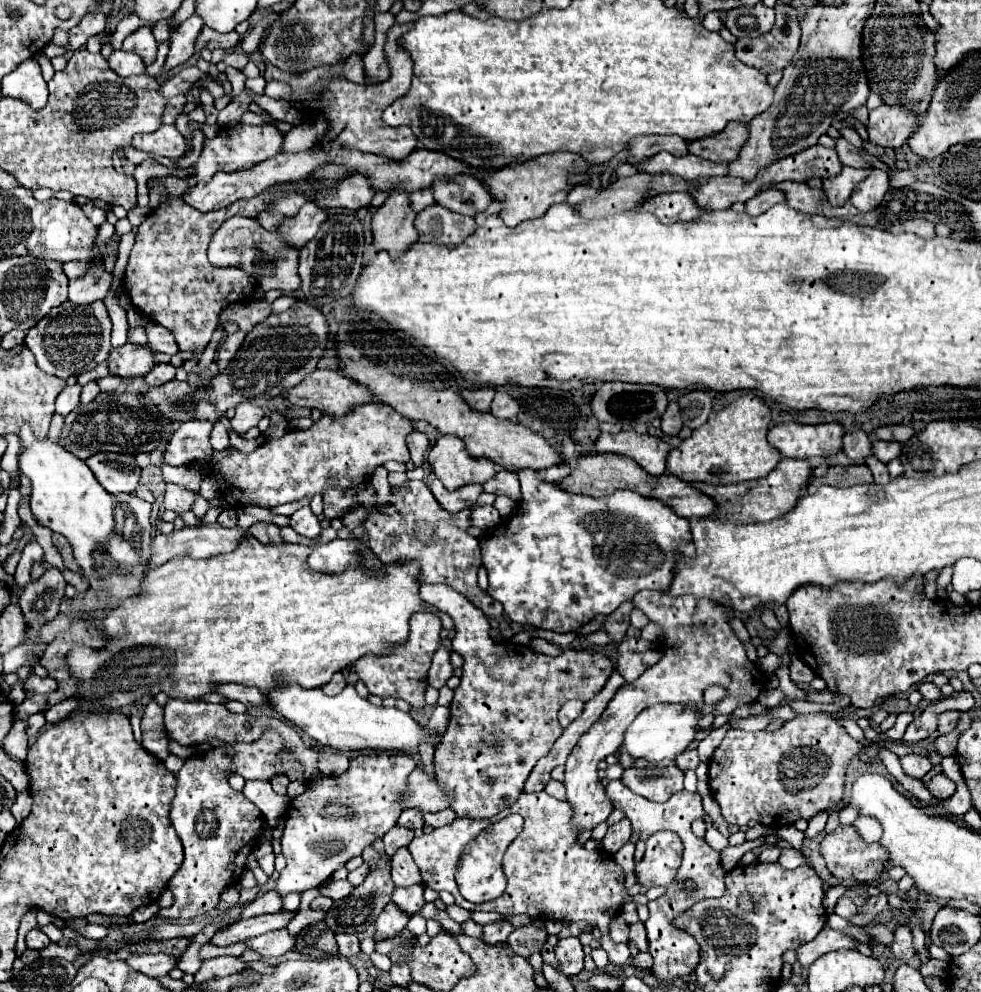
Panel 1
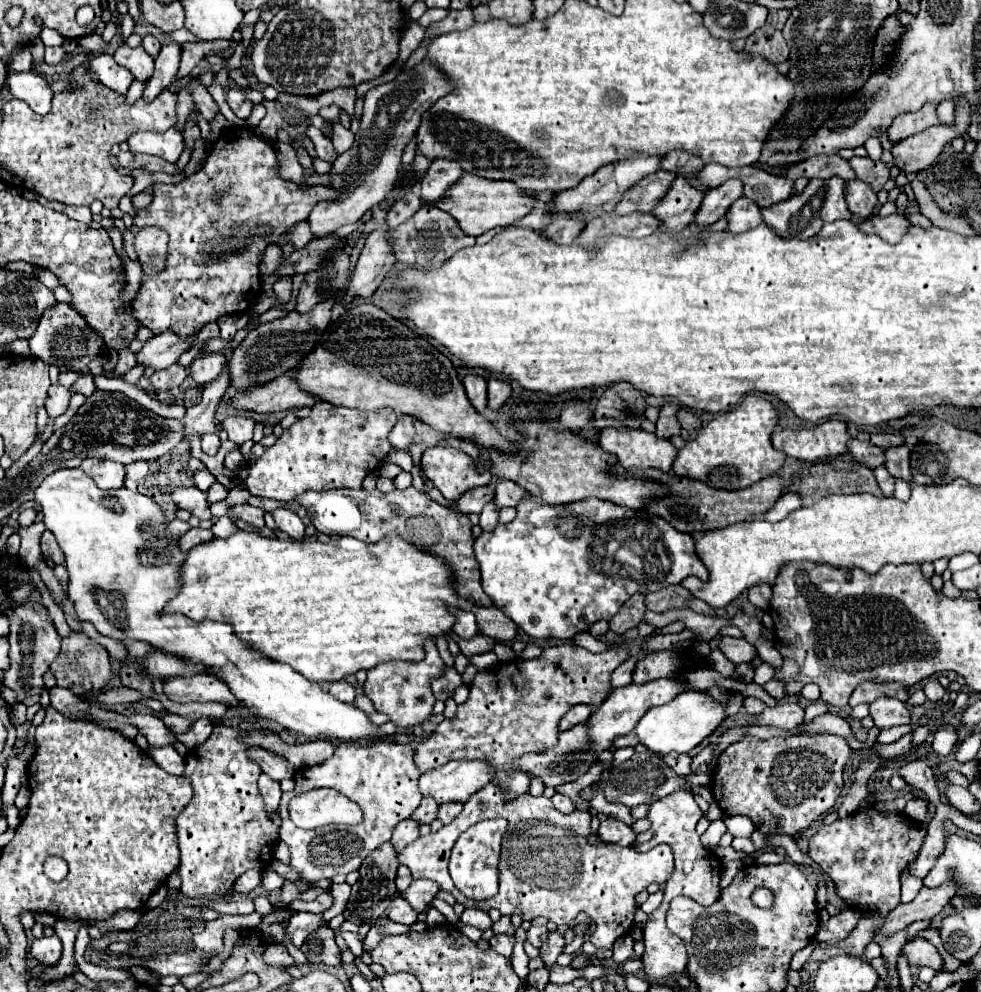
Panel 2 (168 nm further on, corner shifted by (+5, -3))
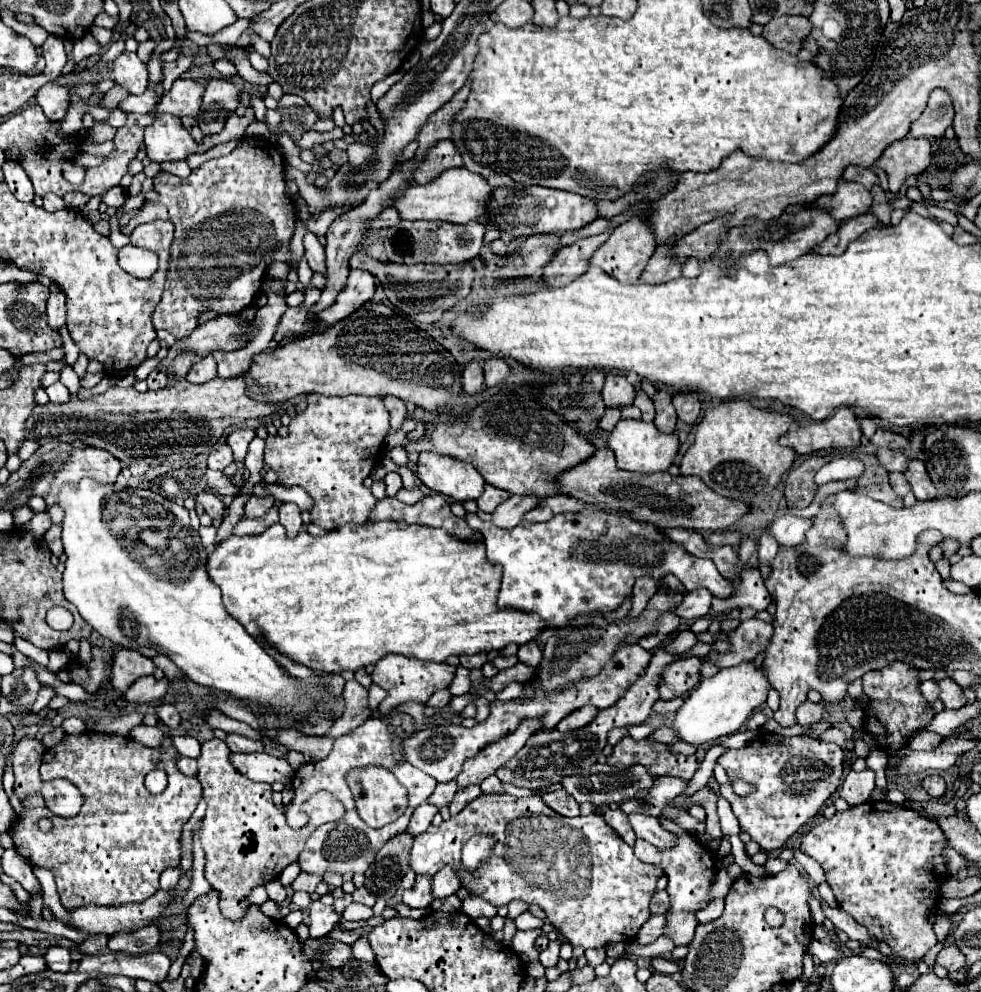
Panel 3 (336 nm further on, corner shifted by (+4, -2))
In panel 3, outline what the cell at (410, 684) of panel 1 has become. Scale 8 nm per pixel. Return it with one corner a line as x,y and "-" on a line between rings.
389,654
375,664
375,670
371,674
373,684
387,690
387,698
379,704
377,712
387,716
391,712
395,712
405,702
419,702
419,704
425,706
435,690
451,684
453,676
455,676
455,666
449,666
449,664
417,664
417,660
413,660
413,658

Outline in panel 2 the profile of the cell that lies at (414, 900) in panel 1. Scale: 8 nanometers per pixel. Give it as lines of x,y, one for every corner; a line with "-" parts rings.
416,879
402,895
408,899
408,903
416,909
416,911
424,911
432,899
438,895
440,885
436,885
430,879

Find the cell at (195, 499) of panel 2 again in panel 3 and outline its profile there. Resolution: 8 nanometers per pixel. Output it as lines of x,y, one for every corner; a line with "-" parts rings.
203,492
203,494
199,494
195,500
205,508
205,512
207,512
211,518
223,518
223,514
225,514
225,504
219,500
219,496
215,496
215,494
211,494
211,492

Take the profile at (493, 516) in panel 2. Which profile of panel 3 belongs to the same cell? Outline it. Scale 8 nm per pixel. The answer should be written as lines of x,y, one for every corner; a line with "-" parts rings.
523,494
523,496
511,496
507,498
503,504
499,504
495,508
495,512
491,514
493,516
493,524
499,526
499,528
511,528
511,526
517,526
521,522
521,516
535,508
539,500
533,496
533,494

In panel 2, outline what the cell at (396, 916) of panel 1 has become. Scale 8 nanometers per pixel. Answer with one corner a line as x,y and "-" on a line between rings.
398,895
398,897
392,901
392,907
390,907
388,917
390,917
392,921
396,921
396,923
412,925
412,923
416,923
416,919
418,919
418,911
416,911
404,897

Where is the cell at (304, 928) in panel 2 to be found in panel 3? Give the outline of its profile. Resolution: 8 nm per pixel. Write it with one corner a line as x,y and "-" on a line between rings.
319,900
311,902
309,906
309,934
311,938
321,938
333,930
333,924
339,922
339,914
333,910
333,906
325,906

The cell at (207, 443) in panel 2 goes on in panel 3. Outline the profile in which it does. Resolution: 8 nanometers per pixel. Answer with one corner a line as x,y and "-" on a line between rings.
221,444
217,450
213,450
209,454
209,460
207,460
207,466
213,468
213,470
223,470
227,464
233,462
233,454
229,450
227,444

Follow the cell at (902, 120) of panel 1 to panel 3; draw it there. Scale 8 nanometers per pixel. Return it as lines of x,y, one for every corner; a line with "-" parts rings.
933,90
929,96
929,104
925,112
911,124
909,138
937,138
943,136
945,130
953,124
953,104
945,90

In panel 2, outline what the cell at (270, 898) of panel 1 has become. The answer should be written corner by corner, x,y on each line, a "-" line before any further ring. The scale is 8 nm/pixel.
286,881
286,883
284,883
284,887
282,887
282,903
288,907
288,905
292,903
292,899
296,899
300,893
302,893
302,891
298,889
298,885
296,885
296,883

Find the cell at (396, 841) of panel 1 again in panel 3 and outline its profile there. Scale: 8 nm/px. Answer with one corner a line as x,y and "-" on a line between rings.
423,802
423,804
413,812
413,818
411,818
411,822
409,822
407,832
413,834
413,836
423,834
423,832
431,826
431,820
433,820
435,814
437,814
437,808
431,806
429,802

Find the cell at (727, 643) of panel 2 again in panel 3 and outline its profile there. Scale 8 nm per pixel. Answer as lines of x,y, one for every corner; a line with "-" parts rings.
683,630
683,632
677,632
677,636
671,642
667,642
665,646
661,646
661,648
665,652
669,652
669,654
681,656
681,654
689,652
695,644
697,644
697,636
691,630

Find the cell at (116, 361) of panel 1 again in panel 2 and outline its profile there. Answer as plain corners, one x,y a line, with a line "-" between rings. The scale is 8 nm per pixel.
164,331
152,339
148,339
140,353
136,353
138,363
146,363
152,369
166,369
176,363
184,351
188,351
194,343
192,339
180,339
174,331

